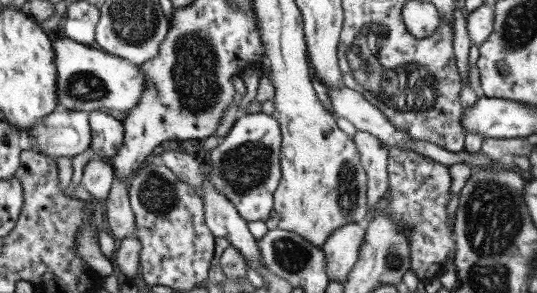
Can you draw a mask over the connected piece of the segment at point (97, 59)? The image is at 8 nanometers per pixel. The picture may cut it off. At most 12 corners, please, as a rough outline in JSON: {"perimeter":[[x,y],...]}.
{"perimeter":[[52,37],[59,109],[124,122],[149,85],[141,64]]}

